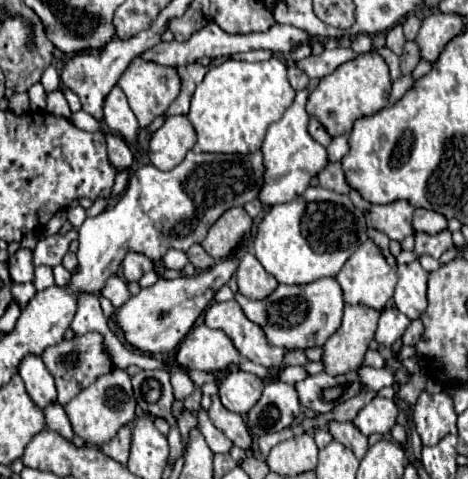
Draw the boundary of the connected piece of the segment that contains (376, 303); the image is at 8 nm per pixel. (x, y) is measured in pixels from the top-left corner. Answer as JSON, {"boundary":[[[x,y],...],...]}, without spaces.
{"boundary":[[[366,240],[362,246],[358,246],[358,250],[354,250],[354,254],[346,260],[346,264],[342,266],[342,270],[336,274],[338,284],[344,290],[344,302],[350,306],[356,304],[364,304],[376,310],[382,310],[386,306],[386,302],[390,300],[390,296],[394,294],[394,286],[396,286],[396,268],[386,264],[386,258],[382,256],[382,250],[372,242]]]}

